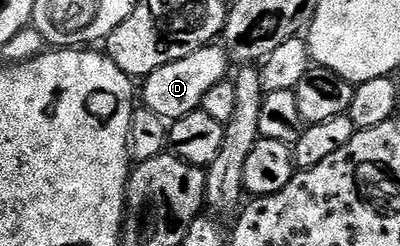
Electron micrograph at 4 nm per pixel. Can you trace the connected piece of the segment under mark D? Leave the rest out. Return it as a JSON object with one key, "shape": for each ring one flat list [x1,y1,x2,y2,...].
{"shape":[[213,42,194,50,186,58,178,58,178,62,170,62,150,75,143,77,144,100,143,107,154,110,162,119,169,122,181,120,186,114,197,111,203,105,206,94,211,87,222,82,228,75,230,57,228,49]]}

